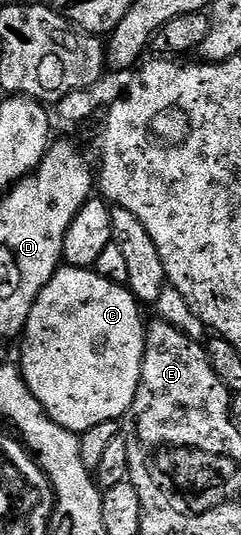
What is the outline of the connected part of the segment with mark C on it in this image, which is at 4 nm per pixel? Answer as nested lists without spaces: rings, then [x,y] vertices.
[[[60,267],[59,271],[55,273],[55,277],[41,290],[41,294],[29,314],[29,322],[21,337],[21,343],[23,343],[21,371],[29,390],[37,398],[37,402],[41,402],[41,406],[47,412],[47,417],[53,422],[57,422],[57,426],[76,434],[82,434],[93,430],[93,426],[101,426],[101,422],[119,420],[130,413],[131,403],[134,402],[137,394],[137,386],[141,378],[141,362],[143,361],[145,319],[143,320],[143,316],[139,311],[141,311],[141,305],[131,293],[130,288],[122,284],[109,282],[109,278],[105,278],[100,272],[96,272],[91,268]]]

